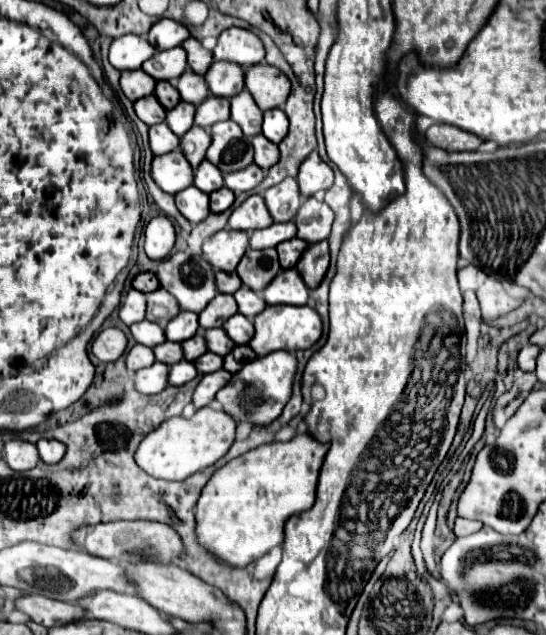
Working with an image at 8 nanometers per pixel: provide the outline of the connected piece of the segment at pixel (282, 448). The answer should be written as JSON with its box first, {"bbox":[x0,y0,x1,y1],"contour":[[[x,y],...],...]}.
{"bbox":[198,433,328,567],"contour":[[[300,433],[286,443],[272,441],[228,461],[210,477],[198,499],[198,541],[234,567],[258,561],[282,543],[286,519],[314,505],[318,471],[326,451],[328,443],[316,441],[310,433]]]}

